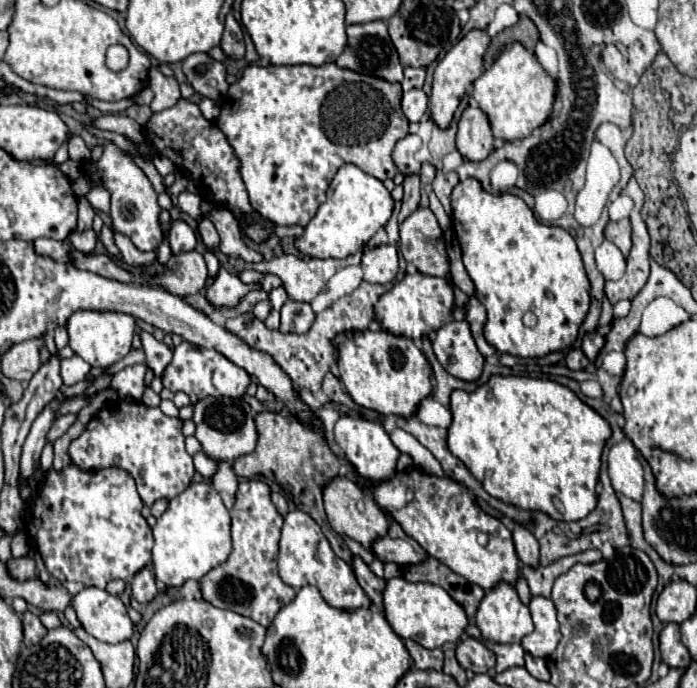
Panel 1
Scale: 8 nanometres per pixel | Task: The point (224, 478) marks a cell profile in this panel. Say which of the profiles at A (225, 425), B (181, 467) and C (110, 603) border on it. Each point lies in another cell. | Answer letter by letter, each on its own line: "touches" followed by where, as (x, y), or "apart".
A: touches (224, 461)
B: apart
C: apart

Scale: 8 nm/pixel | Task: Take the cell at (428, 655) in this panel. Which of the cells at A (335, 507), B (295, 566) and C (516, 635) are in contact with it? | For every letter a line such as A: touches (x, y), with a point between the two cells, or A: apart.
A: apart
B: apart
C: apart

